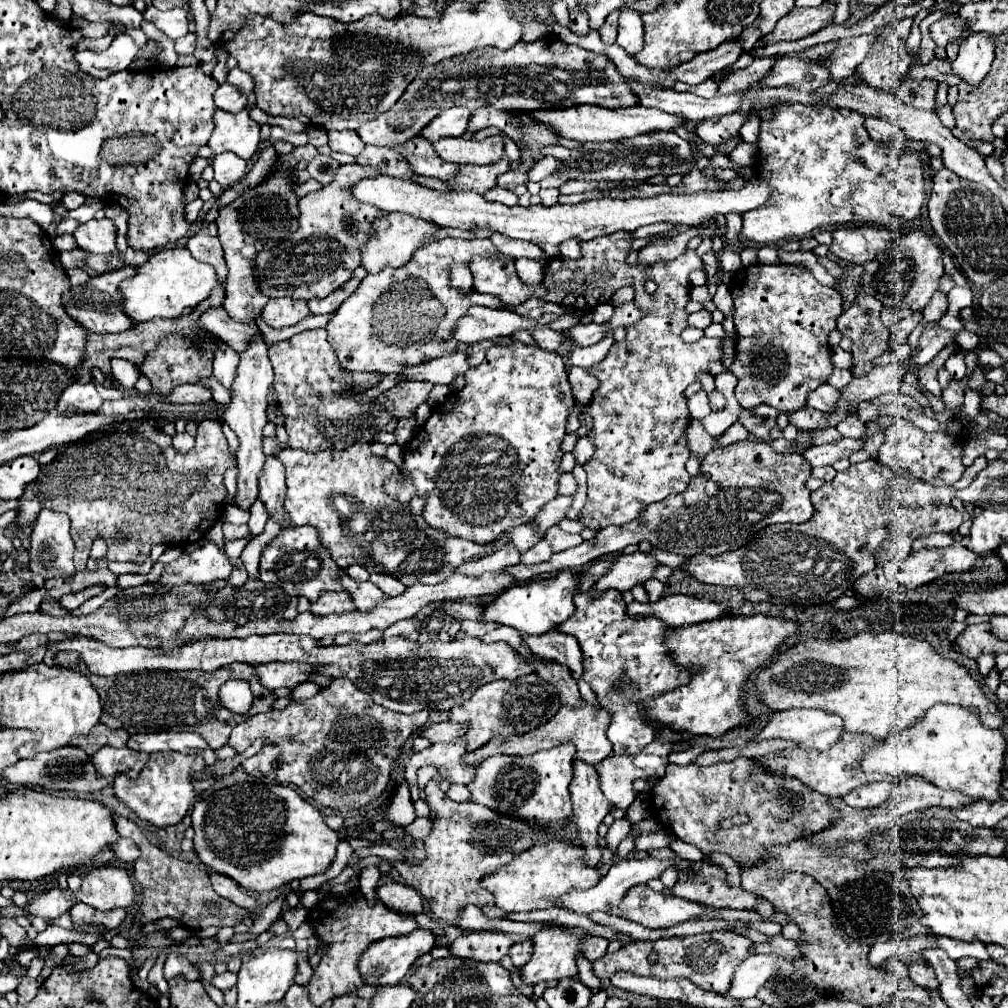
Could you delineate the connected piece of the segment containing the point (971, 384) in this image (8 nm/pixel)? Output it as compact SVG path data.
M976 367L974 369L974 373L968 377L968 389L972 389L972 391L980 391L982 389L982 385L986 383L986 377L984 377L984 369L982 367Z

